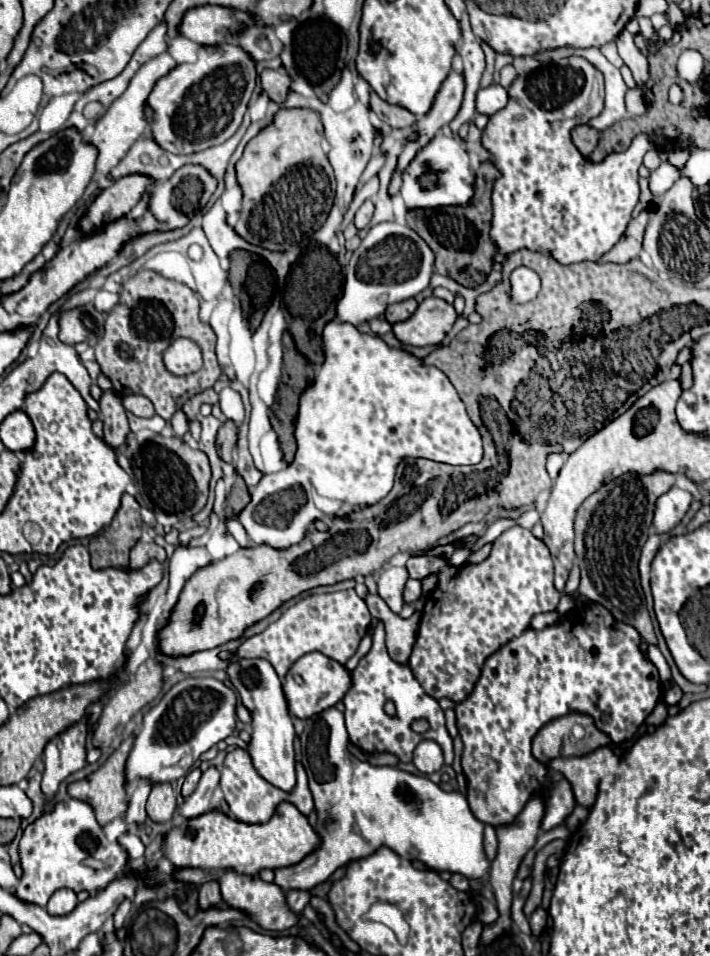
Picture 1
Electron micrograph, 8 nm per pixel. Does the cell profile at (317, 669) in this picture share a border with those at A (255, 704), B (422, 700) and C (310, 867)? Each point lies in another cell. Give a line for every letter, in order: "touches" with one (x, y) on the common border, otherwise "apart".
A: touches (286, 699)
B: touches (351, 683)
C: touches (321, 711)

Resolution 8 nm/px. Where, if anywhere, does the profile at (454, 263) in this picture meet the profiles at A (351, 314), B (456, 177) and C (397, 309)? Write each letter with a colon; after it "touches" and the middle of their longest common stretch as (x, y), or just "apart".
A: touches (425, 243)
B: touches (451, 204)
C: apart

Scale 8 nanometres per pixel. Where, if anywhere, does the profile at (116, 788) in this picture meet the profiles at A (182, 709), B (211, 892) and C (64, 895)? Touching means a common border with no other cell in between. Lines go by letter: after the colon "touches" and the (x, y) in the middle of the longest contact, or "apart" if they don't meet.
A: touches (125, 762)
B: apart
C: apart

